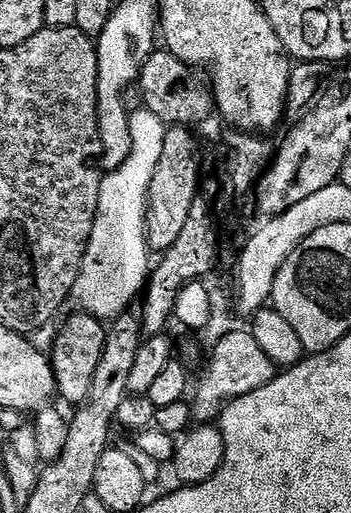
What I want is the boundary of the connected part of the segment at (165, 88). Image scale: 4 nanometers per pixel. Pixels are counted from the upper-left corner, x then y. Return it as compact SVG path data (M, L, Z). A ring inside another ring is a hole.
M154 49L147 57L139 76L140 87L144 110L155 113L166 125L194 125L214 114L213 89L206 76L164 49Z

